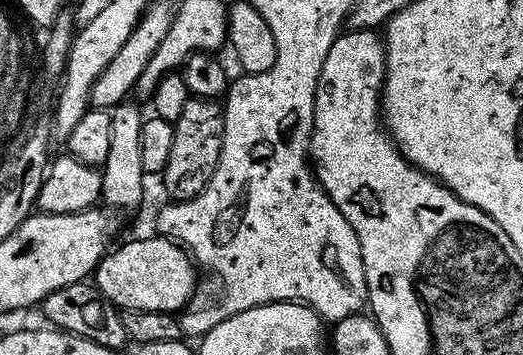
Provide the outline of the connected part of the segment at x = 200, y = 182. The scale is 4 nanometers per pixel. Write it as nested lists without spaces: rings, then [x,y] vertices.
[[[190,97],[173,123],[174,142],[171,143],[167,164],[161,173],[161,180],[170,201],[186,202],[201,194],[218,166],[224,130],[225,119],[218,101]]]

